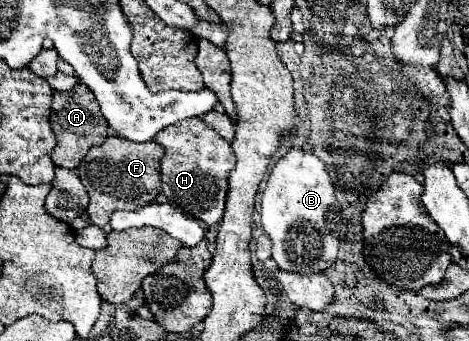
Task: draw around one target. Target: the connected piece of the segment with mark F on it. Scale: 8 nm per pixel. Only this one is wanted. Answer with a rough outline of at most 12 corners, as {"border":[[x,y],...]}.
{"border":[[107,137],[75,173],[89,221],[137,211],[161,193],[157,141]]}

